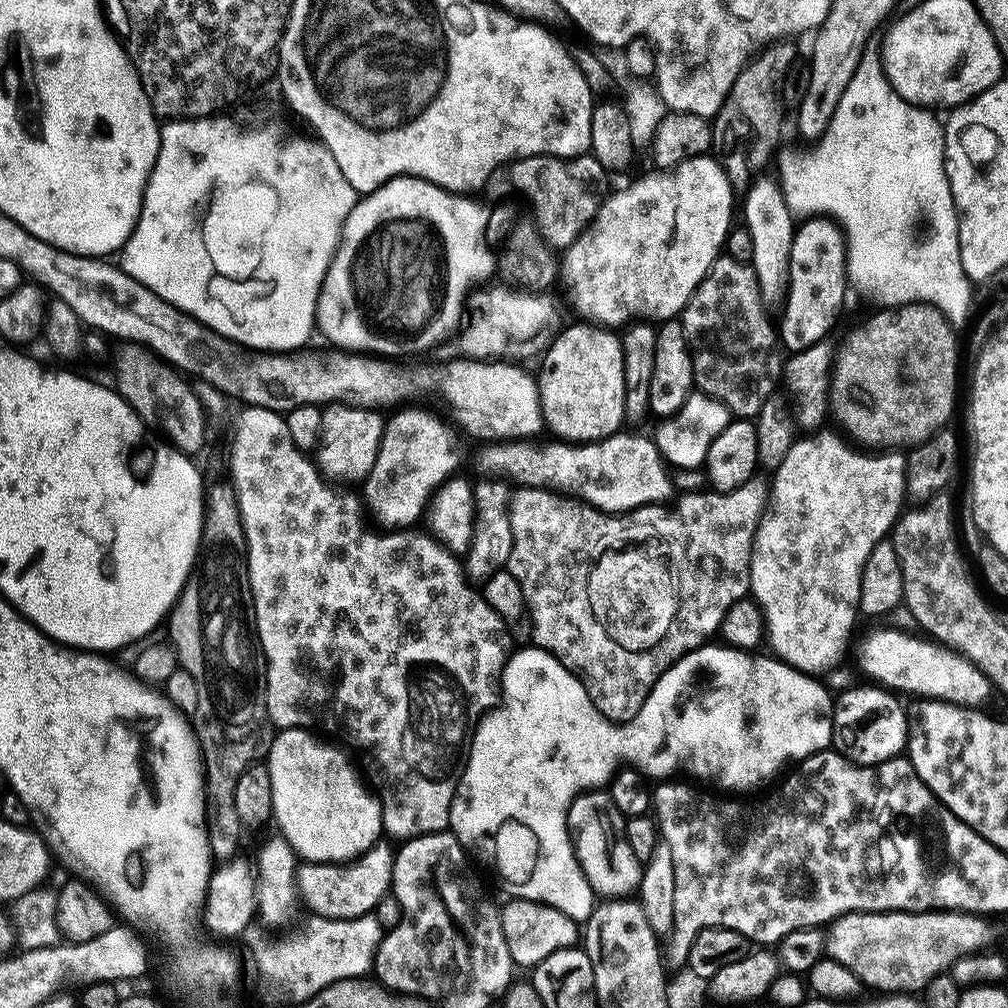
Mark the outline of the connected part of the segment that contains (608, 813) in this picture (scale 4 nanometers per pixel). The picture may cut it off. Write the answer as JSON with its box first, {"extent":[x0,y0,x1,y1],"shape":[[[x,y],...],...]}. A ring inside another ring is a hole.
{"extent":[568,790,642,898],"shape":[[[604,790],[583,792],[568,811],[568,834],[572,838],[572,849],[576,851],[576,860],[586,882],[590,882],[593,893],[600,898],[628,898],[640,886],[642,862],[634,850],[630,850],[618,824],[616,828],[615,819],[612,799]]]}

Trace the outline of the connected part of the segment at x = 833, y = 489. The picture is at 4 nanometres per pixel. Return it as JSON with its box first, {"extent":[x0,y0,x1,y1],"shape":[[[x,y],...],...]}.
{"extent":[748,430,906,678],"shape":[[[820,430],[815,433],[816,440],[797,439],[792,449],[782,458],[782,466],[774,470],[776,476],[770,480],[770,491],[766,496],[766,507],[760,521],[756,523],[756,533],[752,542],[752,557],[748,567],[748,587],[751,599],[755,600],[764,616],[764,631],[766,633],[766,644],[769,644],[771,655],[775,659],[782,660],[792,668],[809,676],[817,678],[830,673],[833,668],[842,664],[844,651],[848,648],[848,639],[852,636],[852,627],[856,624],[858,609],[860,606],[860,582],[862,570],[866,558],[870,558],[870,550],[879,540],[885,539],[891,533],[895,523],[902,515],[902,509],[906,504],[906,493],[904,491],[904,478],[906,475],[906,460],[899,451],[888,450],[883,454],[865,454],[863,451],[852,447],[845,439],[842,439],[835,431],[824,432]]]}

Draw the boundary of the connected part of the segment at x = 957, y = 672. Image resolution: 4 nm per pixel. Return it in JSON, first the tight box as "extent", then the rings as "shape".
{"extent":[860,628,990,705],"shape":[[[886,628],[869,636],[860,648],[860,660],[865,670],[876,679],[873,681],[889,690],[898,688],[902,692],[913,692],[916,698],[947,700],[949,704],[983,705],[983,700],[990,693],[987,678],[960,653],[931,639],[923,639]]]}

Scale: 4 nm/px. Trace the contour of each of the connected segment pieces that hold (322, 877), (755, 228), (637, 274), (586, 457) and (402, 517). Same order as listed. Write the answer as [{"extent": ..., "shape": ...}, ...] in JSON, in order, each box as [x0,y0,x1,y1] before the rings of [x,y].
[{"extent":[296,842,393,920],"shape":[[[384,842],[377,843],[369,852],[364,852],[351,862],[343,864],[313,864],[304,862],[296,869],[296,891],[299,899],[303,902],[309,913],[325,916],[331,920],[349,920],[359,916],[369,915],[378,906],[383,896],[389,895],[392,887],[392,861],[393,849],[388,849]]]},{"extent":[743,179,794,306],"shape":[[[753,179],[747,189],[748,197],[744,200],[743,227],[748,229],[750,238],[754,242],[752,255],[752,269],[758,278],[760,298],[766,306],[783,305],[788,298],[788,271],[790,270],[790,250],[792,249],[792,233],[794,231],[793,213],[784,201],[779,183],[775,179]]]},{"extent":[558,154,734,330],"shape":[[[708,154],[695,156],[671,170],[652,170],[649,176],[634,181],[629,188],[612,197],[609,195],[597,208],[596,216],[582,235],[577,236],[563,253],[564,264],[562,260],[558,268],[559,279],[562,284],[564,280],[564,288],[568,291],[568,300],[581,321],[620,330],[629,322],[663,322],[683,313],[694,290],[725,247],[734,224],[732,183],[728,181],[721,161],[710,157]]]},{"extent":[476,430,672,514],"shape":[[[621,430],[614,436],[594,440],[591,444],[536,443],[540,442],[532,438],[485,443],[481,447],[484,449],[476,456],[476,468],[481,472],[479,475],[499,478],[521,488],[546,488],[549,492],[558,492],[603,512],[615,514],[667,501],[672,492],[669,469],[656,449],[655,439],[631,436],[627,430]]]},{"extent":[362,406,460,530],"shape":[[[420,406],[401,407],[385,419],[374,466],[362,482],[363,503],[378,523],[385,524],[385,529],[408,530],[419,516],[421,519],[433,493],[460,464],[455,435],[457,433],[435,411]]]}]

